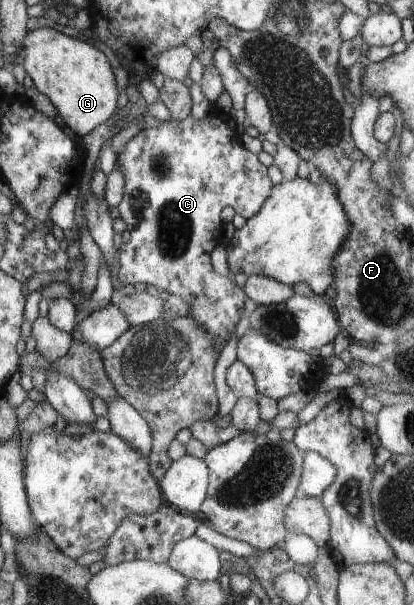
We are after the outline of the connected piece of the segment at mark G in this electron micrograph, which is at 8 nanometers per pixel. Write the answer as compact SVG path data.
M41 28L25 35L21 43L20 54L25 56L24 68L27 68L26 74L29 74L29 78L33 80L35 88L51 100L51 104L56 108L62 122L70 128L74 135L83 137L85 134L89 134L99 124L107 122L118 109L119 92L117 92L115 74L109 60L102 51L87 40L75 39L59 33L55 29Z

